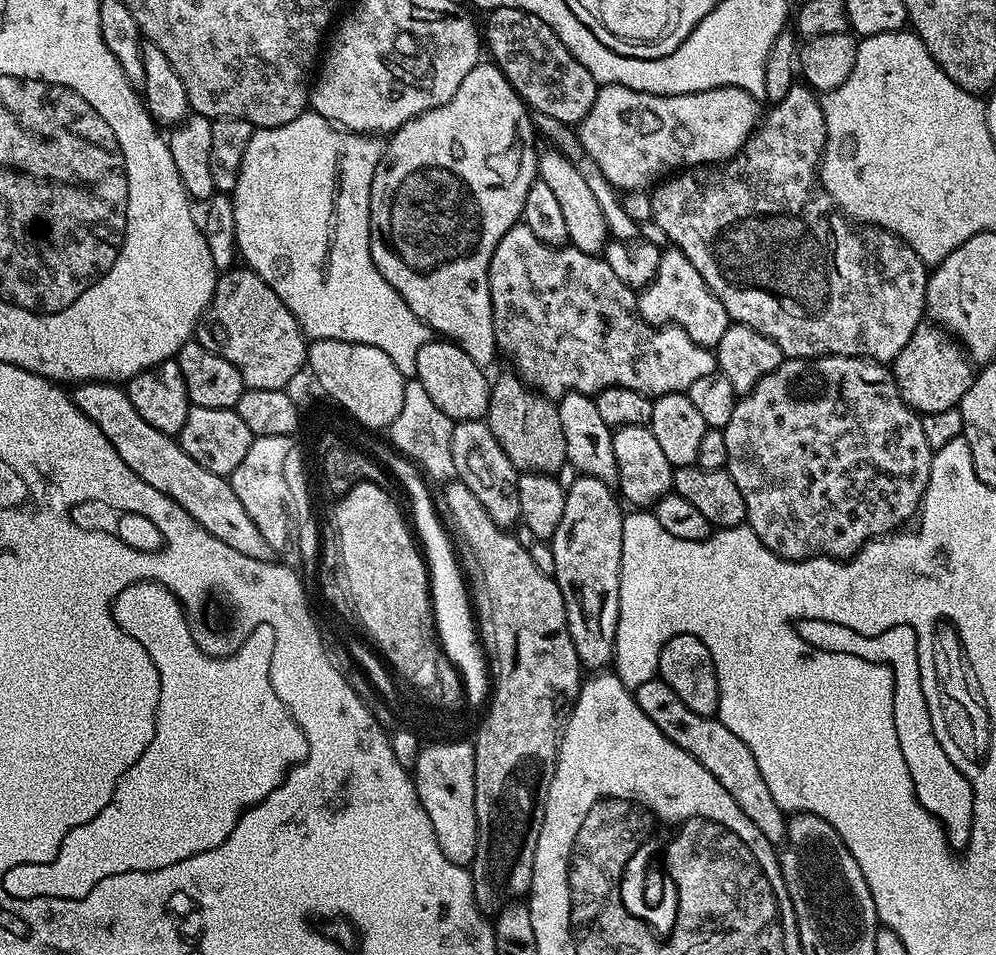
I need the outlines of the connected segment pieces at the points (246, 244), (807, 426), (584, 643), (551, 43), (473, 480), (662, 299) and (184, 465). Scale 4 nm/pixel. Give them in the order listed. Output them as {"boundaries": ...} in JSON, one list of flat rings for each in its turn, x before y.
{"boundaries":[[[306,110,294,122,277,128,257,128,246,146,236,188,231,192,234,230,243,263,282,298,296,315,305,337,341,340,374,346,398,366,406,378,415,377,418,350,430,339,430,329,382,278,370,254,370,182,384,153,385,141,376,134,350,132]],[[814,356,810,360,798,360,795,358,786,358,781,364,777,366,770,374,763,376,759,382,756,383,752,389,743,393,737,399,734,406,734,415,731,416,728,425,722,429,724,437,726,438,726,454,728,455,728,462,726,470,734,478,734,482,738,486,738,490,742,490,742,498,746,502,746,514,748,515,746,524,747,527,754,530,754,534,758,534,758,538,771,552,778,554,785,560,809,560,812,556,831,556,833,558,851,558,859,552,863,544,868,541,876,539,878,536,887,536,897,530,903,529,904,524,908,519,917,515,920,501,924,499,924,491,928,485,928,475,930,474,930,466,932,465,932,453,934,451,933,445,928,445,928,436,924,433,924,424,921,413,914,411,914,409,900,397,900,391,896,385,896,378,892,374,892,369,887,363,870,360,867,356]],[[577,475,576,481,571,485,567,485,564,497,566,498,566,506,562,510,562,522,558,522,558,530,553,534,550,541,554,556,554,579,558,590,562,590,562,598,566,602,566,622,570,630,570,638,574,642,574,650,578,654,581,665,588,670,604,670,613,663,616,654,616,631,618,630,618,614,620,613,620,563,622,562,622,522,625,513,620,512,621,501,618,499,617,493,606,482,602,482,593,476]],[[498,7,489,11,488,25,483,25,482,34,486,39,486,48,492,54,491,59,501,69,512,88,533,111,544,113,569,126,581,123,591,115,594,102,598,99,599,85,592,74,570,52,554,30,537,15,514,7]],[[483,419,459,421,453,430,452,450,456,476,466,486,470,486,470,491,476,495,478,502,482,502,482,506,486,506,486,514,490,514,490,518,494,518,494,522,499,528,511,529,512,523,520,520,520,503,518,502,520,476,518,469,510,462,510,458,506,458,506,450,502,450,502,446,498,446,487,423]],[[675,246,665,247,661,251,655,278,636,297,636,311,653,326,676,324,686,330,694,342,710,349,715,349,716,344,722,342,722,334,726,334,730,323,726,306,718,302,718,298,706,286,702,274,694,270,694,262,690,262,690,258,686,258,686,254]],[[80,382,73,388,76,389,71,389,70,395,78,410,82,410,82,414,86,414,86,418,90,418,106,438,110,438,110,446,118,450,118,458,122,458,122,462,142,478,142,482,154,486,154,490,162,490,162,494,178,502,178,506,182,506,198,526,210,530,214,538,226,542,226,546,238,550,238,554,259,560,273,559,272,547,266,538,262,538,250,514,246,514,246,506,238,502,238,494,234,494,231,483,225,477,198,466,198,462,180,449,173,437,154,430,154,426,134,410,127,391,119,383]]]}

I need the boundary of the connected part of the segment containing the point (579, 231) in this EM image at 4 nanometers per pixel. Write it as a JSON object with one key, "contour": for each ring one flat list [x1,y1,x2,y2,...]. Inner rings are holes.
{"contour":[[548,146,548,149,545,152,543,149,537,157,536,174,539,180,546,182,546,186,550,186,550,190,556,195,558,207,562,210,562,218,566,222,568,244,591,256,601,255,610,239,609,230,593,191,579,172,577,161,565,155,559,148]]}

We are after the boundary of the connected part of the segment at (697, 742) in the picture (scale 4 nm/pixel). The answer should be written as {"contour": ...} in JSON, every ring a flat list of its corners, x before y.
{"contour":[[641,679,634,689,634,695,642,714,646,714,646,718,650,718,650,722,654,722,654,726,658,726,658,730,662,730,662,734,674,742,674,746,693,756,699,764,706,766,706,770,710,770,710,774,714,774,714,778,718,778,718,782,722,782,726,794,738,802,738,810,742,810,742,814,746,814,746,818,750,818,750,822,754,822,754,826,766,834,768,841,773,846,783,845,788,839,789,817,778,806,778,802,774,802,770,790,766,790,766,778,762,778,758,762,754,762,750,746,746,746,738,734,726,730,724,723,716,716,694,714,694,710,690,710,690,706,686,706,686,702,682,702,682,698,678,698,678,694,674,694,674,690,670,690,662,679]]}

